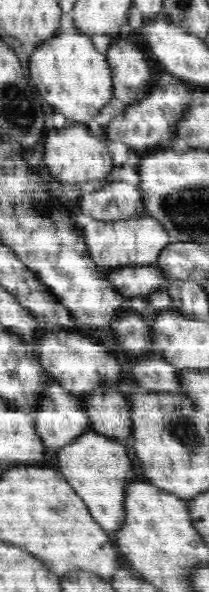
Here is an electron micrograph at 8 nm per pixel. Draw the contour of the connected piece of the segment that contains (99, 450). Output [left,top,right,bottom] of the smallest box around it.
[53,428,135,534]

